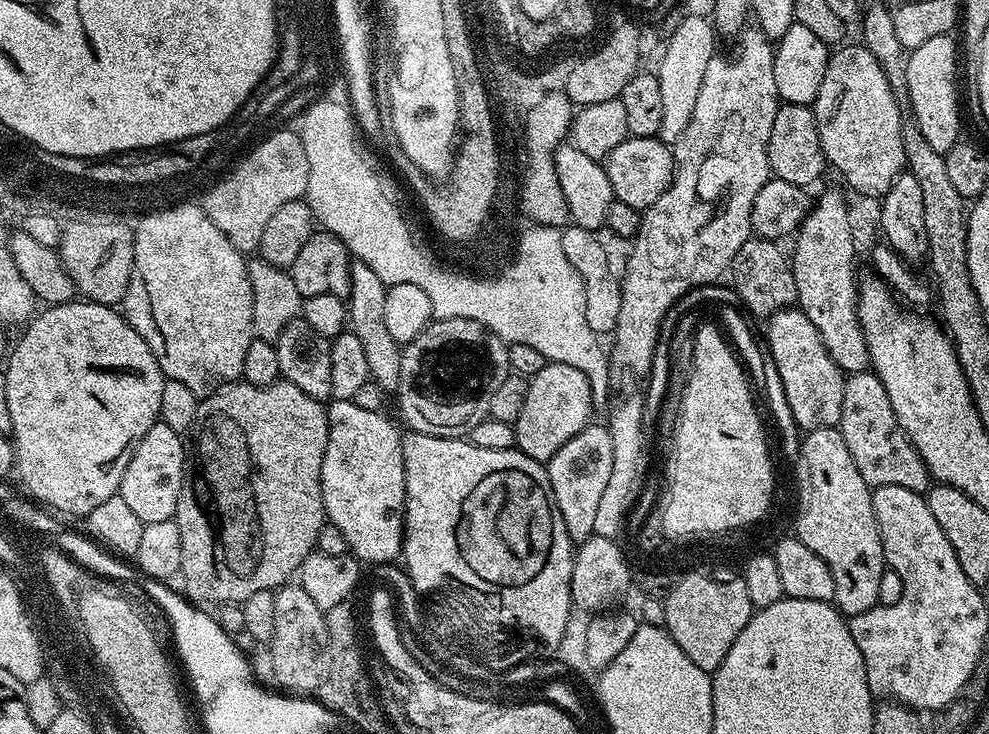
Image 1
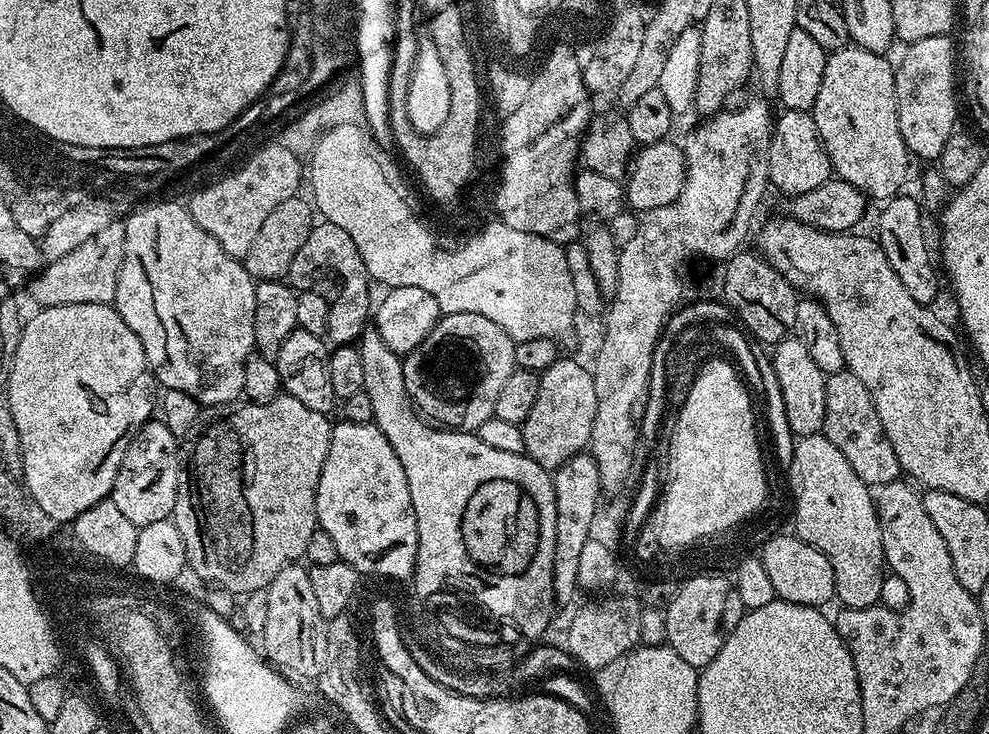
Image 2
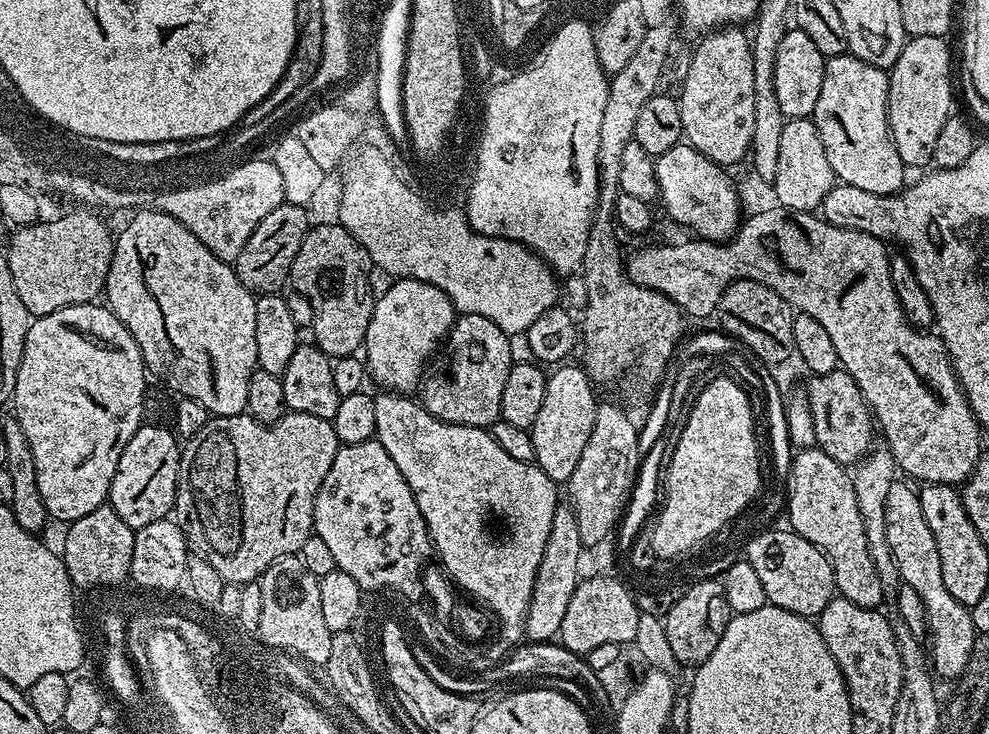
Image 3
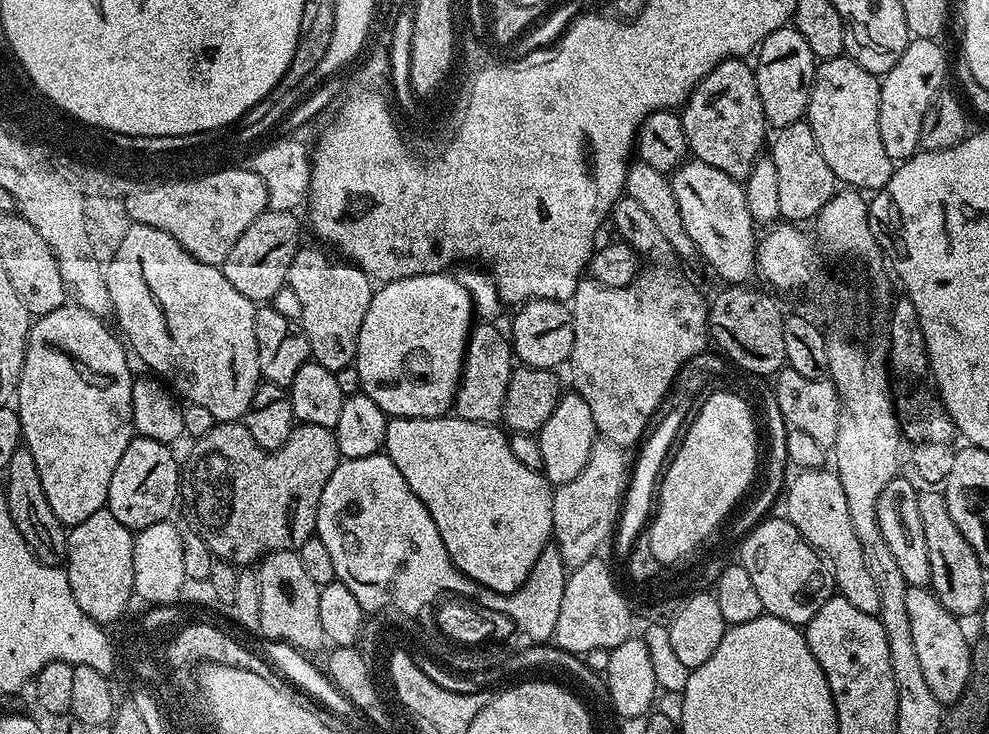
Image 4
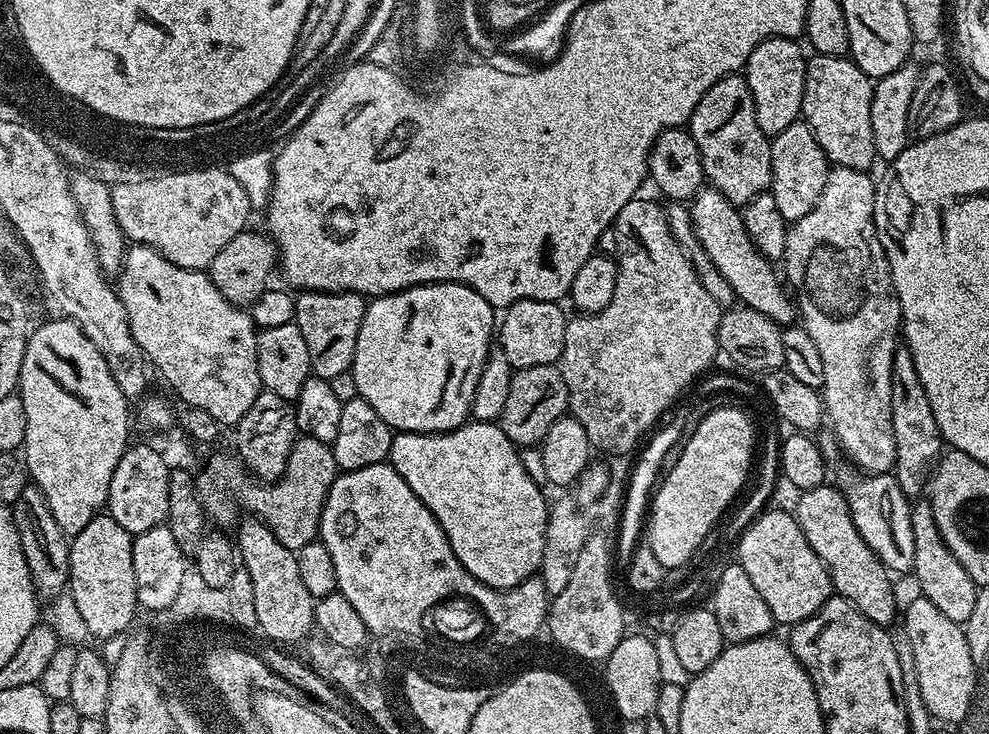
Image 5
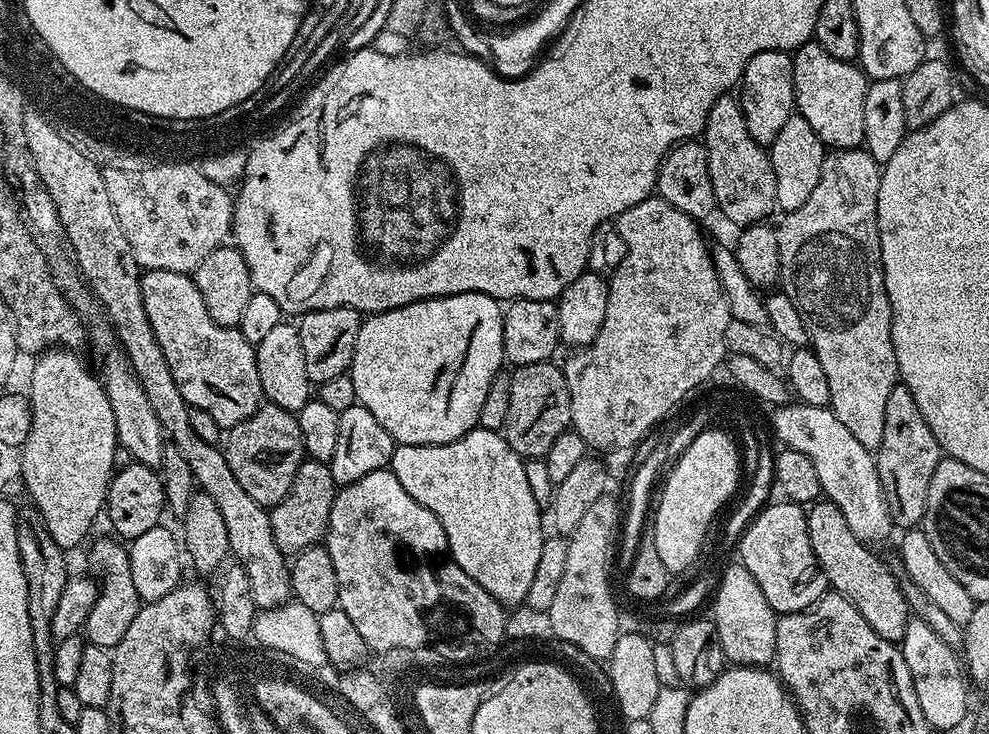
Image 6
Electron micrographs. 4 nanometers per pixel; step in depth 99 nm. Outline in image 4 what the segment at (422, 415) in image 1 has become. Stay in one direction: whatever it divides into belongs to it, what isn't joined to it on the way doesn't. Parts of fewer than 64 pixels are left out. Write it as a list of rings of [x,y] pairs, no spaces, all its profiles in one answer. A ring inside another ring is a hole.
[[[480,322],[473,327],[468,348],[464,352],[464,369],[460,371],[460,384],[456,388],[455,415],[479,424],[501,423],[506,402],[506,386],[510,386],[514,353],[507,335],[495,328],[495,323]]]

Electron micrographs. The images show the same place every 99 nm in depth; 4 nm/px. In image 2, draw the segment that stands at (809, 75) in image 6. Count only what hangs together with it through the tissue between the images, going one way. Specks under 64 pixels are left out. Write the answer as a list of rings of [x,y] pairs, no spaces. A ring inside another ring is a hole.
[[[849,46],[846,48],[837,48],[828,52],[828,61],[826,62],[826,70],[822,70],[822,87],[818,89],[818,98],[814,102],[811,114],[814,122],[818,126],[818,134],[824,143],[826,154],[832,163],[833,173],[839,179],[850,182],[850,186],[854,186],[859,192],[864,193],[865,197],[871,198],[872,196],[879,202],[887,202],[893,196],[901,195],[904,183],[908,180],[908,160],[910,161],[910,153],[906,142],[902,142],[902,130],[898,130],[898,106],[896,105],[896,70],[893,61],[888,61],[887,55],[879,52],[871,52],[865,48],[858,48]]]

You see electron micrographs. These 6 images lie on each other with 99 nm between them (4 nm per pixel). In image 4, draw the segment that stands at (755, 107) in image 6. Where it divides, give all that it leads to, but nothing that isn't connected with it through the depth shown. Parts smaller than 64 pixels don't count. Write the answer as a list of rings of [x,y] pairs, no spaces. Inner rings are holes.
[[[794,26],[774,30],[774,34],[760,43],[754,56],[758,98],[762,98],[764,119],[773,129],[785,128],[805,119],[817,63],[814,50],[810,50],[806,38],[802,38],[802,34]]]

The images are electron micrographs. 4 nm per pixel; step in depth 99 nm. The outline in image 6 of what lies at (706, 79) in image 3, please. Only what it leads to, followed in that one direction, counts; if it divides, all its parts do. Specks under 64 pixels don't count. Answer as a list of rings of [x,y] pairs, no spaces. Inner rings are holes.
[[[722,95],[718,102],[714,102],[714,106],[710,106],[702,143],[708,155],[710,182],[714,186],[719,215],[724,215],[730,223],[740,224],[739,226],[767,221],[768,215],[777,211],[778,182],[774,178],[772,157],[765,145],[750,138],[744,111],[735,95]]]

